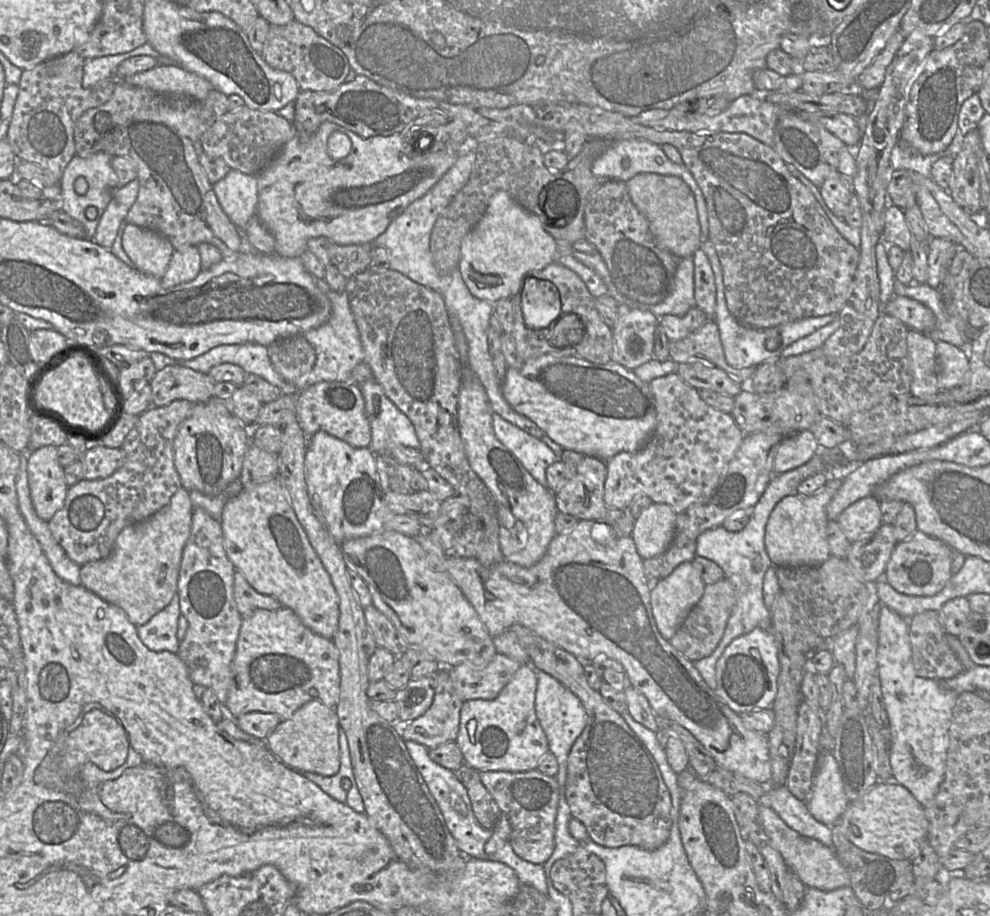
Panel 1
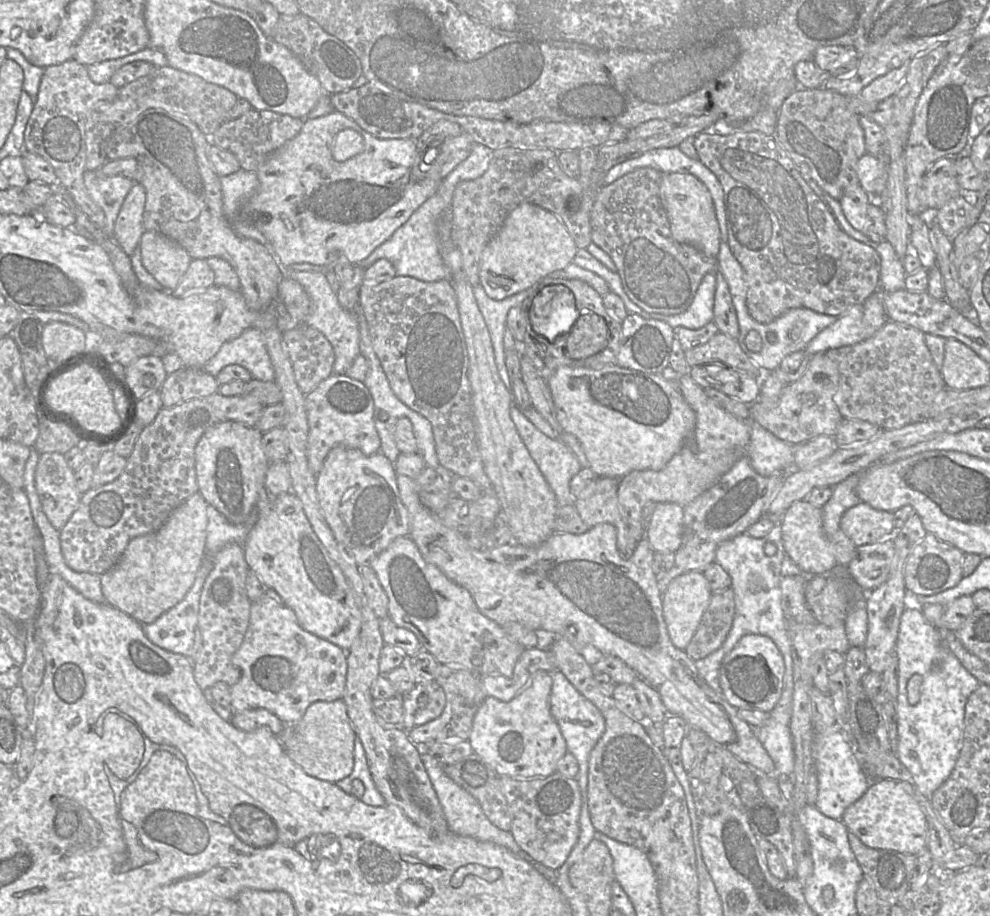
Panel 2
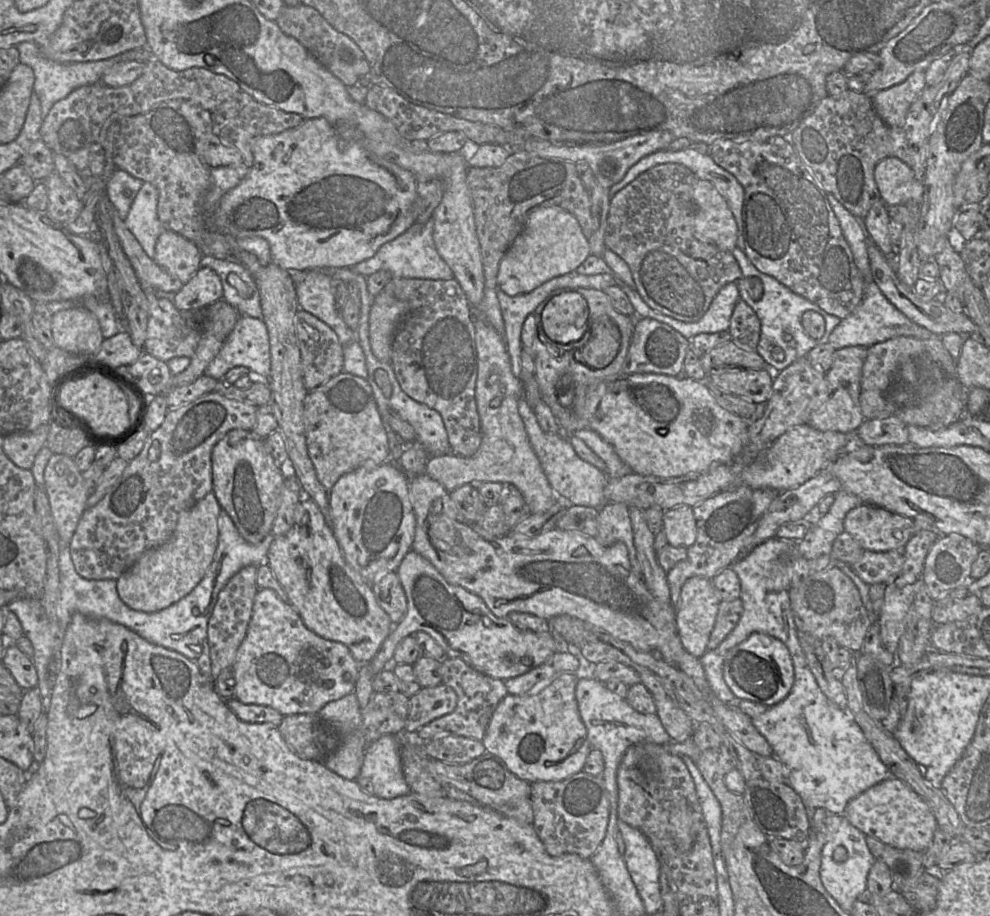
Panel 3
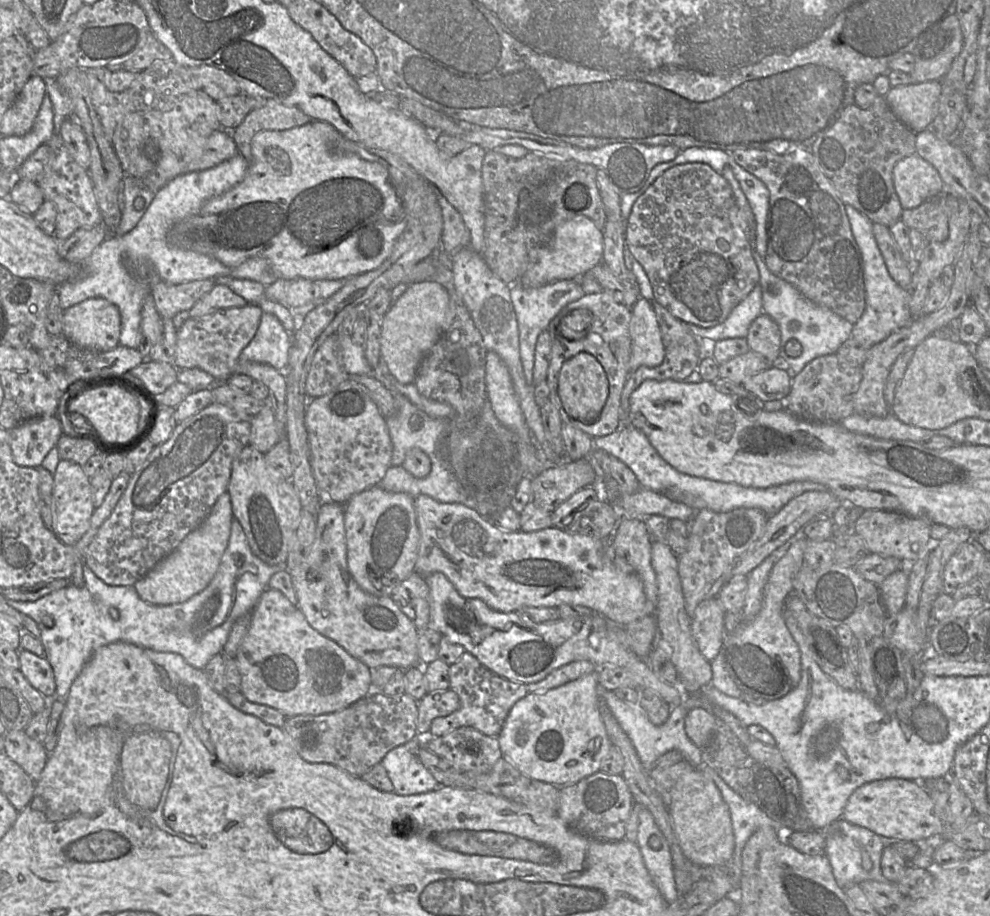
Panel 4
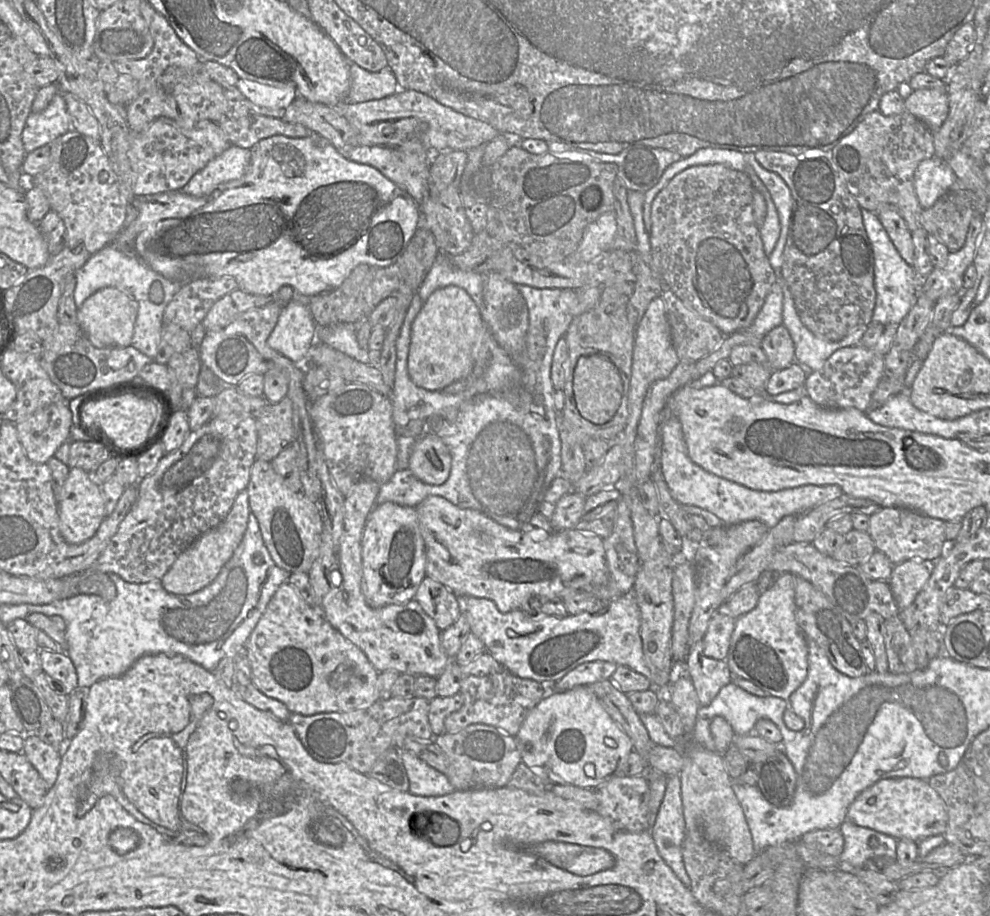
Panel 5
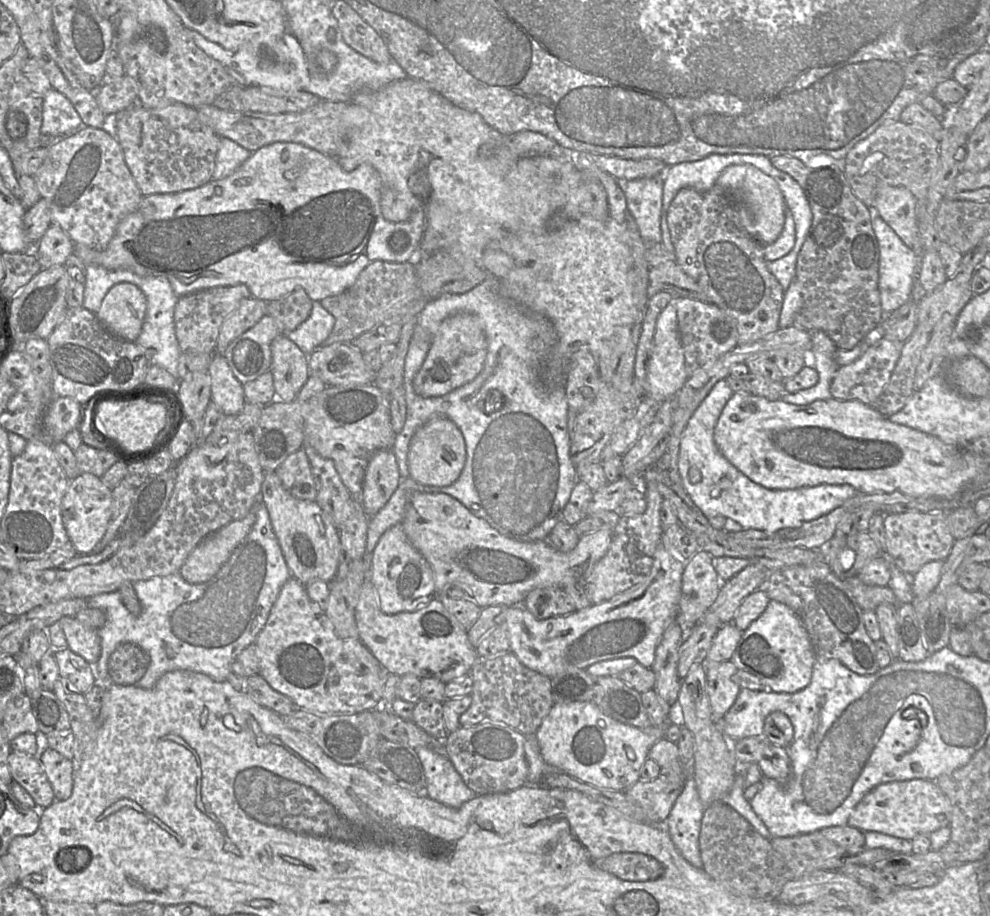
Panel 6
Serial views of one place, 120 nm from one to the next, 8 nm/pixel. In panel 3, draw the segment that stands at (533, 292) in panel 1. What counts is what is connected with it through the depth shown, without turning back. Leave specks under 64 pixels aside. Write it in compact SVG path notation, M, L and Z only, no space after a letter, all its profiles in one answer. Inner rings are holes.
M561 291L544 302L541 326L554 342L568 344L582 339L588 329L589 308L578 292Z

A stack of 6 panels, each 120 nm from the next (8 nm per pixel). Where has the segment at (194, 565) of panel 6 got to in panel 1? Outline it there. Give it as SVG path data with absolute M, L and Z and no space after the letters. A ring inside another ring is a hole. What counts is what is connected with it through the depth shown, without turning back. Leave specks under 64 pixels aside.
M181 488L169 503L149 518L125 527L111 554L81 566L81 585L120 608L137 627L164 609L177 593L179 568L189 538L194 510L189 491Z

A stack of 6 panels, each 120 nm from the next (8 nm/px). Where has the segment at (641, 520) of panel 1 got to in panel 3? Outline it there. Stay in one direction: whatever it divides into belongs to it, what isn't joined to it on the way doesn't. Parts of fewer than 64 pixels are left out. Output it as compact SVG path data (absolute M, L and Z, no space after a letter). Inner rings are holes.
M681 505L664 511L662 530L667 544L674 547L691 546L697 536L693 509L690 506Z

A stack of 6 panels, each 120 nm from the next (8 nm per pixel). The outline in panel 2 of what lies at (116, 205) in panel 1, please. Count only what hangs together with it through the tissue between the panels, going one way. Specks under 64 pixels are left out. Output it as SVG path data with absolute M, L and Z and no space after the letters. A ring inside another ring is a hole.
M134 183L121 205L114 224L111 237L128 256L130 253L139 253L139 241L146 231L143 226L145 201L144 187L139 183Z

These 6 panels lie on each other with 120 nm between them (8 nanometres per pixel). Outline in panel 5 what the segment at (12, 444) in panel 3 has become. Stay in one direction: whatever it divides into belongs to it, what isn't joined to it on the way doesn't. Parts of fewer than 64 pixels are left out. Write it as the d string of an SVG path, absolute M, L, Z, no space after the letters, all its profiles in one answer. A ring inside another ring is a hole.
M62 400L16 423L15 427L18 439L28 459L34 463L45 464L54 457L54 454L63 443L70 440L72 412L67 404L67 400Z

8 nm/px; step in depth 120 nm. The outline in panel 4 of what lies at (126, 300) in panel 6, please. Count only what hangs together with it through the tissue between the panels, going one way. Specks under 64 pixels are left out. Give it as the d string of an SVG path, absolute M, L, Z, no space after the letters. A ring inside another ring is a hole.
M90 298L63 312L62 334L76 346L106 352L119 345L121 316L118 308L103 298Z

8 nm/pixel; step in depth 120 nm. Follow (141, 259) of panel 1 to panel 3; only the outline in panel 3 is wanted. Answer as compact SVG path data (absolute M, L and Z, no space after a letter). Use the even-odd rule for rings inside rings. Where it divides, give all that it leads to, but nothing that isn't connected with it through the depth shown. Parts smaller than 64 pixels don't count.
M164 231L157 240L153 260L185 285L202 267L202 258L194 243L174 232Z

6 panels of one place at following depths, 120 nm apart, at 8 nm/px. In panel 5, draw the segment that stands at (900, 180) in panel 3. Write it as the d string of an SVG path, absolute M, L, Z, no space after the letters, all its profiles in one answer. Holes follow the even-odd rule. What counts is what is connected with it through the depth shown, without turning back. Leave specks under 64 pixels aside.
M936 156L921 161L914 172L914 189L924 209L955 186L957 182L951 168Z

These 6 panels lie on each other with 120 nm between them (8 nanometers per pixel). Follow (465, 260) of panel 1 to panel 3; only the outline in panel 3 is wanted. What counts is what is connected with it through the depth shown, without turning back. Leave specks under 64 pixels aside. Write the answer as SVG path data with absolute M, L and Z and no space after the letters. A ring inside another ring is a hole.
M560 207L539 208L528 216L524 229L502 258L497 274L497 289L509 296L528 293L554 277L576 271L590 254L589 243L571 213Z

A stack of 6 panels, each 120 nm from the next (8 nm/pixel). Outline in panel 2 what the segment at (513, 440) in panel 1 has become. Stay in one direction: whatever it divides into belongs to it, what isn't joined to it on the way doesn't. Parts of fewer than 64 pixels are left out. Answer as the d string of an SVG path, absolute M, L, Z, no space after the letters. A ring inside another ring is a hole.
M512 406L510 416L531 457L537 464L550 489L553 491L558 504L573 504L575 497L570 492L570 481L572 477L575 476L582 468L575 455L560 440L550 438L538 430L525 417L522 412L522 408Z

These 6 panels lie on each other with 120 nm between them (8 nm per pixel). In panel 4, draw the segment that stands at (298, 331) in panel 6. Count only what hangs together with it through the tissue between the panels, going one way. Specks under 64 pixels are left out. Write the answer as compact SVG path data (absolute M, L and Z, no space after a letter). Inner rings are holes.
M263 313L255 336L242 350L240 359L286 371L291 346L292 333L284 328L275 315Z

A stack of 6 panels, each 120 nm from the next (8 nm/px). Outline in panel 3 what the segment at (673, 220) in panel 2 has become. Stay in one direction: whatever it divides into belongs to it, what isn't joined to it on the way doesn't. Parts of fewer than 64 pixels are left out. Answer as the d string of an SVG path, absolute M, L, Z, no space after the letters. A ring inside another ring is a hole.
M698 178L693 188L693 199L697 206L694 236L723 251L732 251L737 247L735 218L714 185L708 180Z

